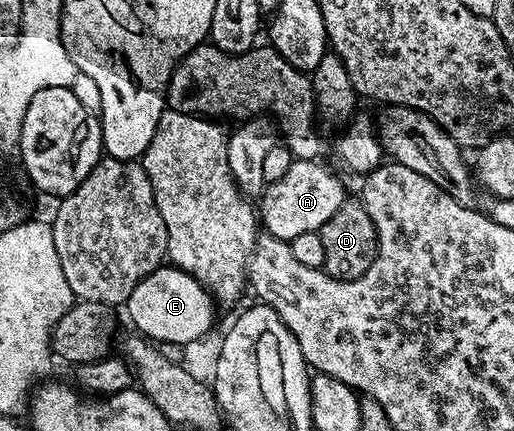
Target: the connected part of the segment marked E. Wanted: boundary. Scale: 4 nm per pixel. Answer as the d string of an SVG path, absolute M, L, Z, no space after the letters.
M169 263L140 279L124 306L124 312L141 336L155 343L163 341L180 346L193 345L205 338L202 336L214 325L214 309L216 302L208 290L195 277Z

